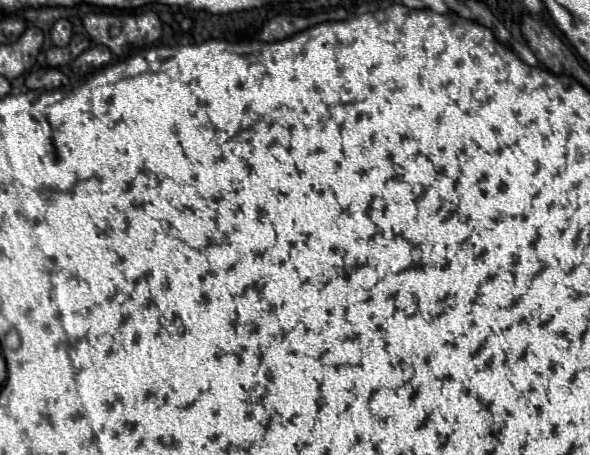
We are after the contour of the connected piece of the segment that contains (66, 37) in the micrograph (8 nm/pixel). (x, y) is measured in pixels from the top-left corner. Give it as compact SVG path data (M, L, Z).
M66 19L56 21L54 27L52 27L52 43L54 43L56 47L68 45L68 41L70 41L70 33L72 33L72 27L70 27L70 23L68 23Z

